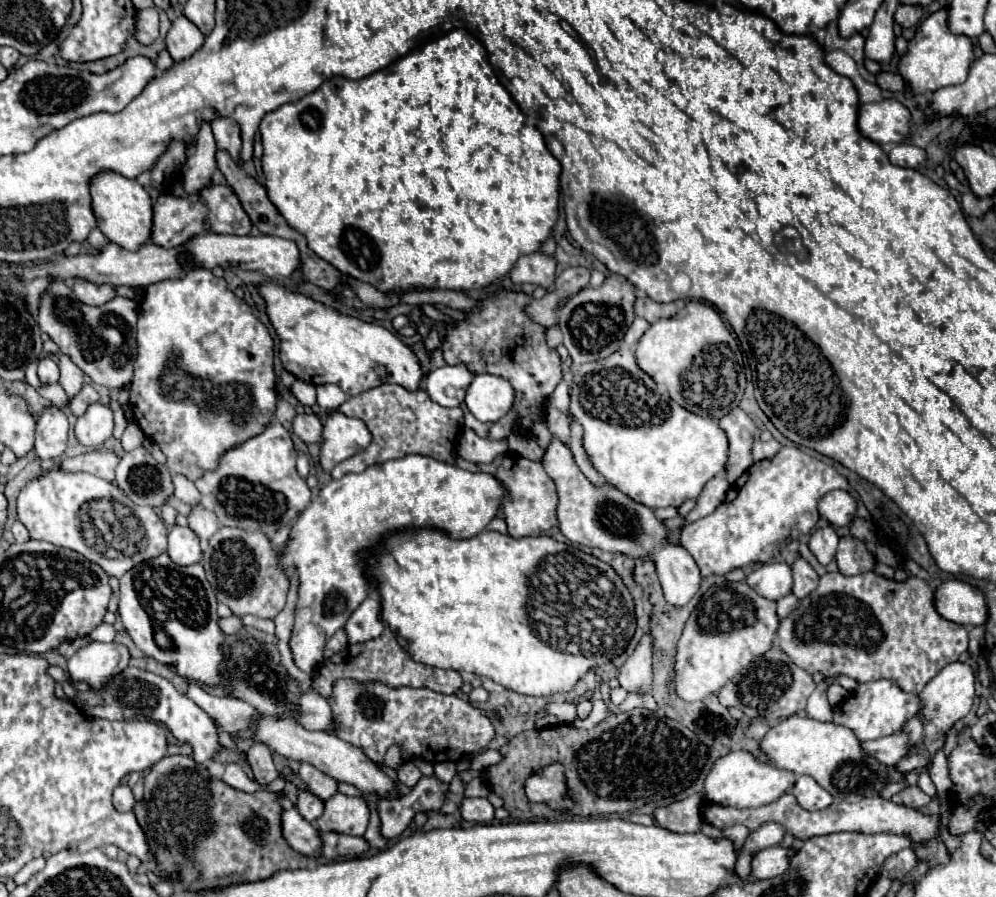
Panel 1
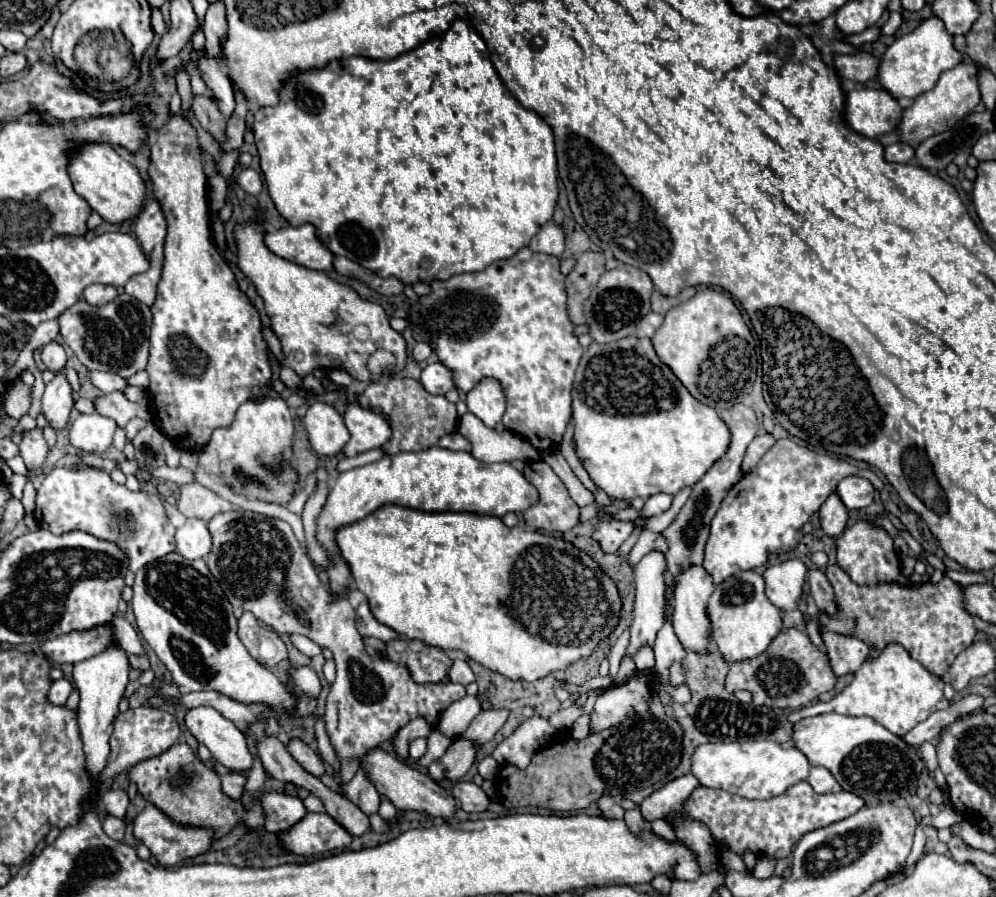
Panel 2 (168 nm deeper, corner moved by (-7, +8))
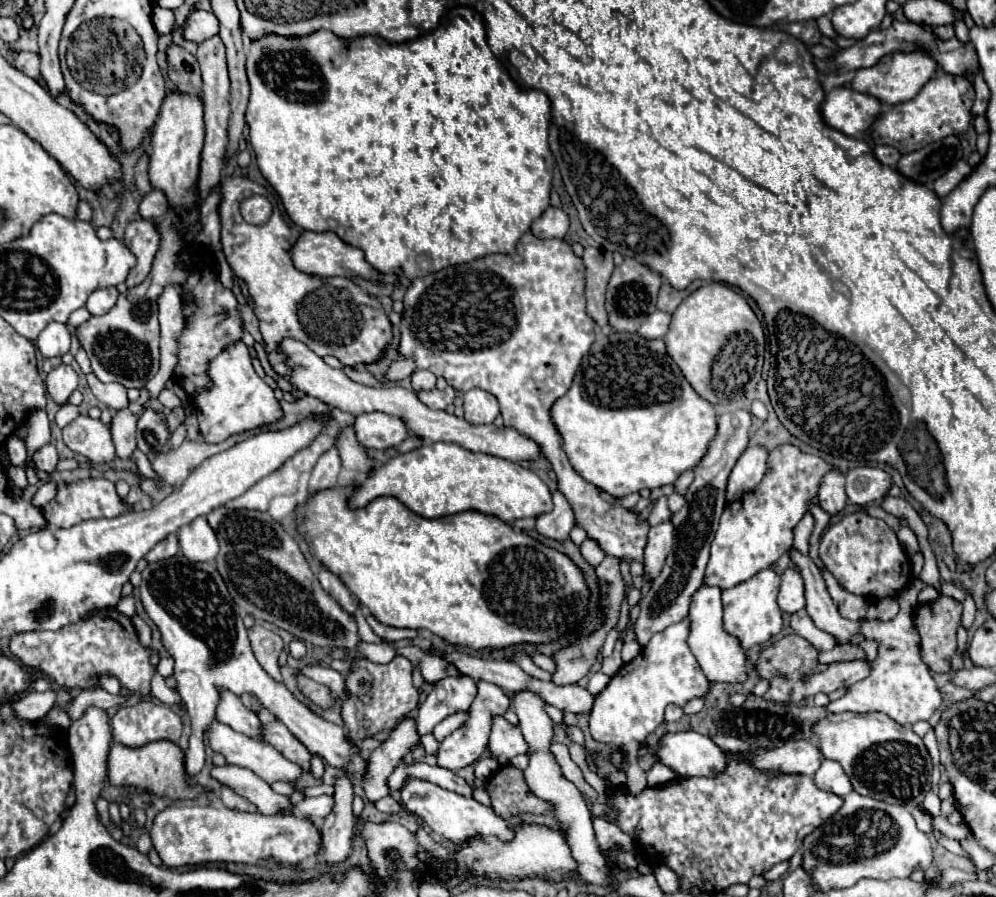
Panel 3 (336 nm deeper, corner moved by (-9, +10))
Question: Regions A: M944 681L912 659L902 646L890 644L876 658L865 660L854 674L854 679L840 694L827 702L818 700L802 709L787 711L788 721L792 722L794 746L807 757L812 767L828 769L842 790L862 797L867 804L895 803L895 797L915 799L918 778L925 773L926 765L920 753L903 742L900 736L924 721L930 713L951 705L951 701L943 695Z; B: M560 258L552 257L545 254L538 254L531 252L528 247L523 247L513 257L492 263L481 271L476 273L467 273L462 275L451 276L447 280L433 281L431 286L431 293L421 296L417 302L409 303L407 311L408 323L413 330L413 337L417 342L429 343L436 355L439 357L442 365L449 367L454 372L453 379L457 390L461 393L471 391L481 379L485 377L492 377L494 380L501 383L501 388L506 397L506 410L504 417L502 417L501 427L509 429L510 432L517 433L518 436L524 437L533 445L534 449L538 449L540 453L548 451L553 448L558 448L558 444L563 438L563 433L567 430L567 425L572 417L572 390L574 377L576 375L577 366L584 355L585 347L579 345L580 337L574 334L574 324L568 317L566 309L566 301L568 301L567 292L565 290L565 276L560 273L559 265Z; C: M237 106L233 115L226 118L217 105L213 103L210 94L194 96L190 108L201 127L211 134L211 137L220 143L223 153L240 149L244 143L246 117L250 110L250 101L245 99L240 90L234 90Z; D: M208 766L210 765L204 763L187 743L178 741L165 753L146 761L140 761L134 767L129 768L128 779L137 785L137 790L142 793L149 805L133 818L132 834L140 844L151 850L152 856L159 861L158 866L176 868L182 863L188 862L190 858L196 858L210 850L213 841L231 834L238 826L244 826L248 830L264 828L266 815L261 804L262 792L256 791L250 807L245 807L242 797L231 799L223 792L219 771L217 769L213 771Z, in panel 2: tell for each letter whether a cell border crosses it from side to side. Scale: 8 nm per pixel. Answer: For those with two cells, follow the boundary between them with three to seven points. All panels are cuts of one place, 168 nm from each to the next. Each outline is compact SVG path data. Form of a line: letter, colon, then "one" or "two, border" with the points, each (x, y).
A: two, border (792, 724), (805, 716), (832, 711), (854, 716), (870, 716), (890, 732), (899, 736)
B: one
C: two, border (227, 118), (225, 122), (225, 139), (220, 143)
D: two, border (148, 806), (156, 806), (172, 822), (183, 826), (208, 828), (213, 840)

